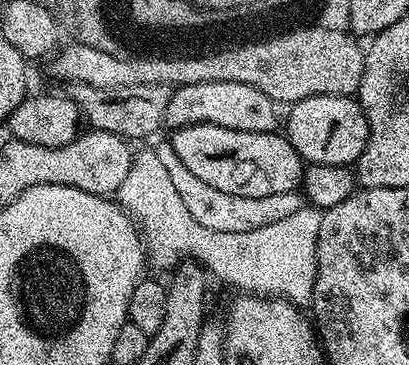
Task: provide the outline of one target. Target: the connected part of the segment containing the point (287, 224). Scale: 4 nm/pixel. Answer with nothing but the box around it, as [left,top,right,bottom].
[115,149,322,300]

